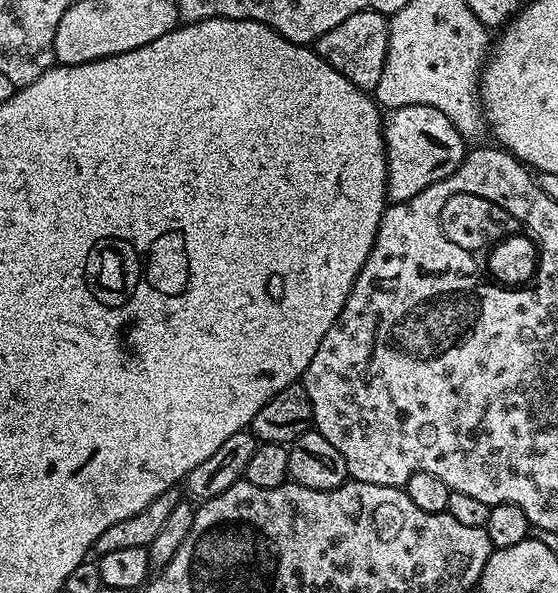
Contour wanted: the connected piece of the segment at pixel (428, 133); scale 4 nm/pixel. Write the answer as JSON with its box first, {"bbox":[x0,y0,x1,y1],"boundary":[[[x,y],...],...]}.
{"bbox":[382,105,466,204],"boundary":[[[406,105],[387,112],[382,123],[384,149],[388,157],[389,204],[410,201],[422,189],[450,177],[464,160],[466,140],[445,115],[428,105]]]}

